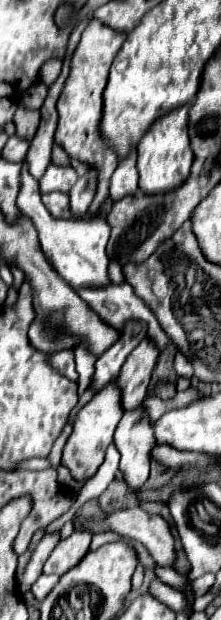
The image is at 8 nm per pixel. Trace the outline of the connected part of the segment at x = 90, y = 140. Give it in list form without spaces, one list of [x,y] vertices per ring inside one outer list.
[[[93,19],[87,29],[83,31],[83,37],[73,53],[71,59],[71,73],[69,79],[63,87],[63,93],[57,101],[57,111],[59,111],[59,125],[55,131],[55,141],[71,155],[77,157],[85,163],[93,163],[99,169],[99,177],[101,177],[101,185],[97,187],[95,199],[87,209],[87,217],[89,219],[97,219],[101,215],[101,207],[109,197],[109,179],[113,175],[113,171],[117,169],[119,161],[117,161],[117,153],[113,153],[113,149],[105,149],[105,143],[101,141],[101,131],[99,131],[99,123],[101,123],[101,109],[103,109],[103,91],[107,85],[107,75],[109,75],[109,67],[111,61],[115,59],[117,51],[121,49],[123,41],[125,41],[125,33],[117,33],[113,29],[109,29],[107,25],[99,23],[97,19]]]

